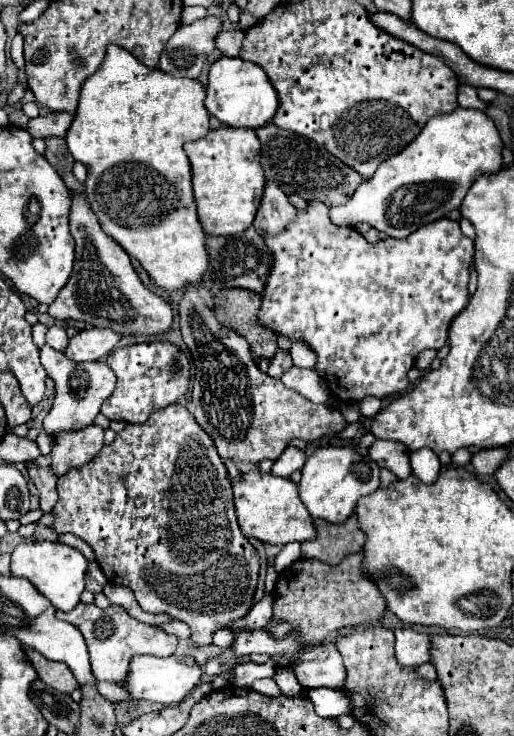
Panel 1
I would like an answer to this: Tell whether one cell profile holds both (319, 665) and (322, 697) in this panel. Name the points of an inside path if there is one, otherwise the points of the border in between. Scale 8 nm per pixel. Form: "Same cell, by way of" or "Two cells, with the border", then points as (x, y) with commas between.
Two cells, with the border (305, 691), (323, 687), (336, 690), (342, 689)

